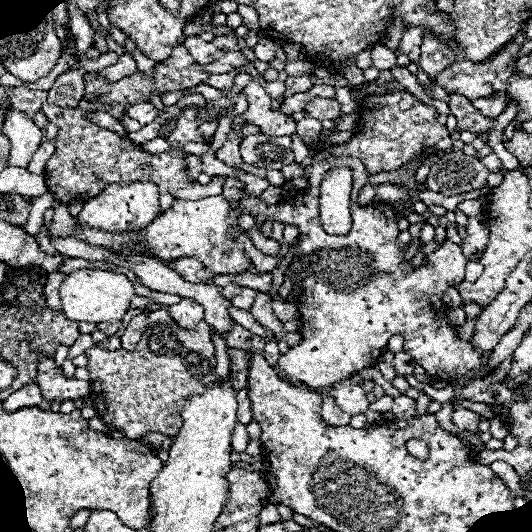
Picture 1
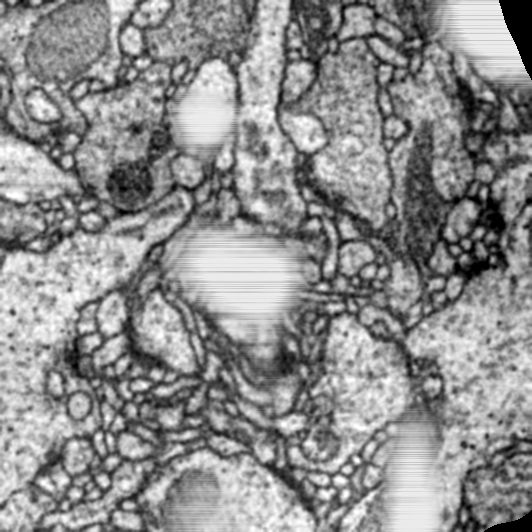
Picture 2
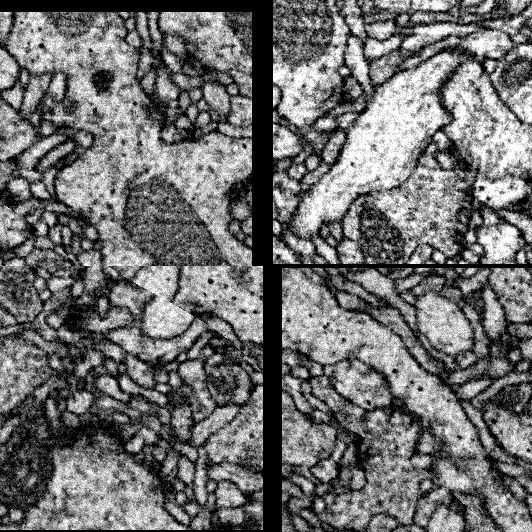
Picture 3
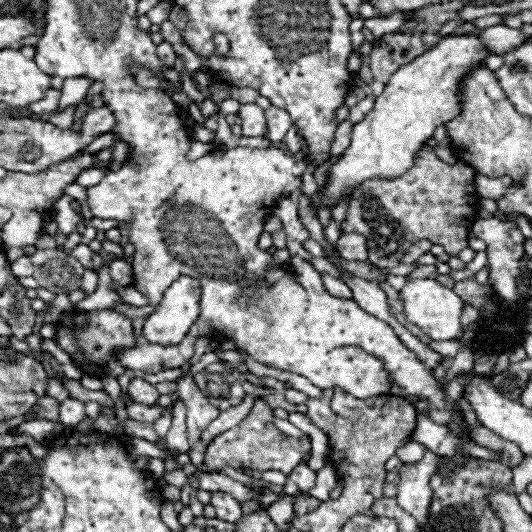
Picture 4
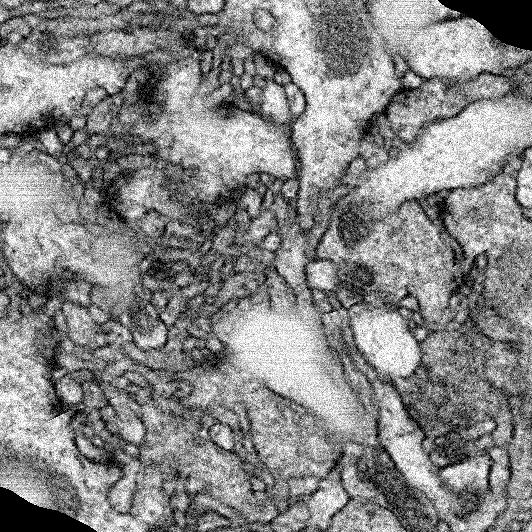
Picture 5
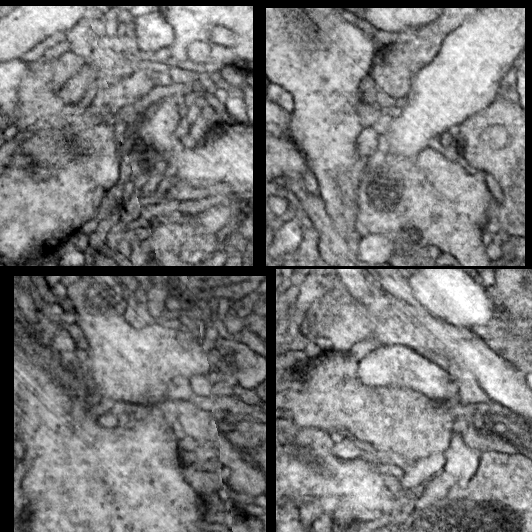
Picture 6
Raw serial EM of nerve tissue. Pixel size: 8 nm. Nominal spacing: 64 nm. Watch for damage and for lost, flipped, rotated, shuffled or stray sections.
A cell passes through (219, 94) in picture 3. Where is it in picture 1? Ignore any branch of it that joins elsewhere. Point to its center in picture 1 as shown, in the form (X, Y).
(351, 399)

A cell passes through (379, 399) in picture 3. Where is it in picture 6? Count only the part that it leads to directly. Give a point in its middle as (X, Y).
(388, 366)

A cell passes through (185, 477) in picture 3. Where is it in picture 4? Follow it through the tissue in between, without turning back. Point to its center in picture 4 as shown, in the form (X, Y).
(177, 479)

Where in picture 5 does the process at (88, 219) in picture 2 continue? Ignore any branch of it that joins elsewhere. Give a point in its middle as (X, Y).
(355, 168)

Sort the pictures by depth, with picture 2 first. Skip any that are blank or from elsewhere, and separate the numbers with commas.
2, 6, 5, 1, 4, 3

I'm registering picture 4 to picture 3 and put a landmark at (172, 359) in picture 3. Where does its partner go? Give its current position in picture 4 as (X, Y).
(167, 371)

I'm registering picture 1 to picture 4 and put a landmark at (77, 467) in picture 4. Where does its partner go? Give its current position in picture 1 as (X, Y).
(349, 13)

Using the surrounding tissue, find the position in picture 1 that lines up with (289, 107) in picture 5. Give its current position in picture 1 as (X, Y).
(332, 406)

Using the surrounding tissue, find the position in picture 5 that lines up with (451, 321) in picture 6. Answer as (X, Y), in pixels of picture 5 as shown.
(373, 361)

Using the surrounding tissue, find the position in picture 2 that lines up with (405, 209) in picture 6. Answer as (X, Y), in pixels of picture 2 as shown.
(140, 160)

